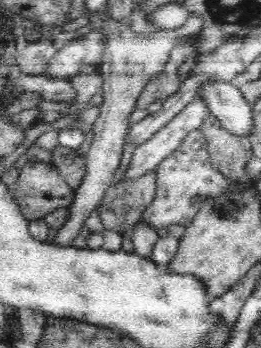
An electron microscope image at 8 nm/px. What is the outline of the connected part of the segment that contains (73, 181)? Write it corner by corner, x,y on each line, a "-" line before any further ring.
57,145
52,151
51,164
71,188
81,184
86,172
85,157
79,155
76,149

